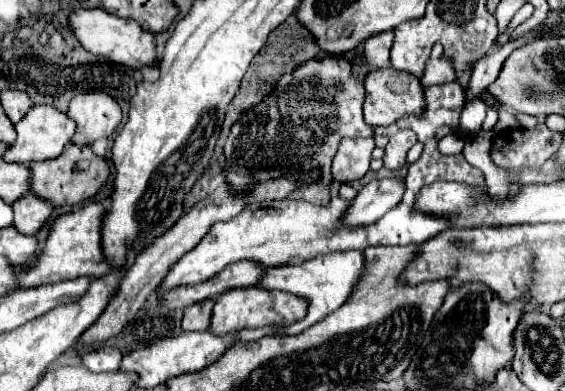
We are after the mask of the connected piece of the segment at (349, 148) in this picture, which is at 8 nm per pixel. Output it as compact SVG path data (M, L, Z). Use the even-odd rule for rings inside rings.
M343 138L333 158L333 178L339 182L359 180L369 170L371 152L375 148L374 138Z

